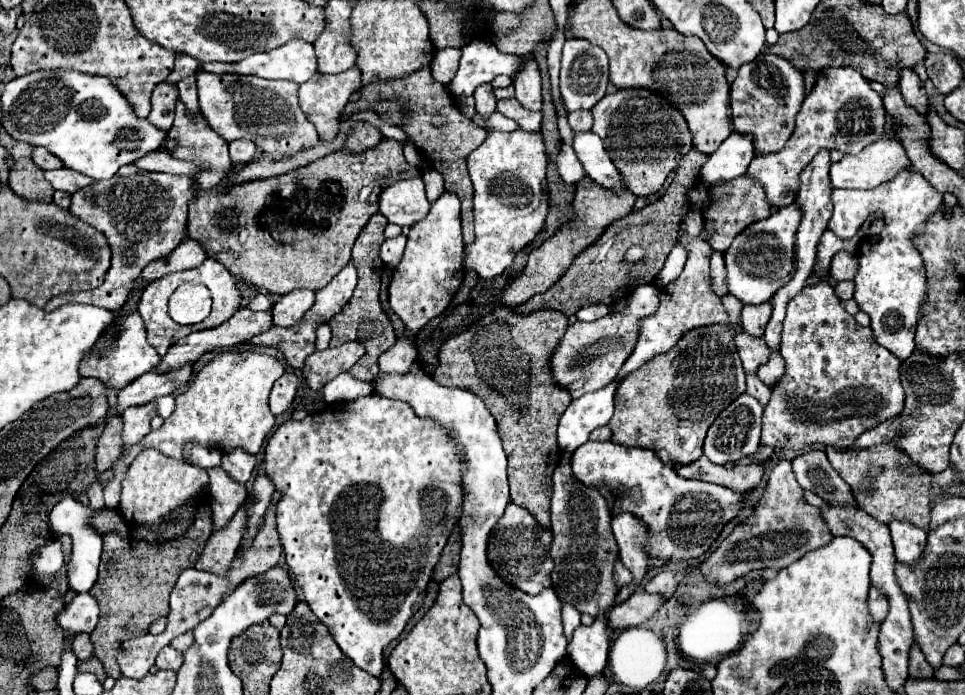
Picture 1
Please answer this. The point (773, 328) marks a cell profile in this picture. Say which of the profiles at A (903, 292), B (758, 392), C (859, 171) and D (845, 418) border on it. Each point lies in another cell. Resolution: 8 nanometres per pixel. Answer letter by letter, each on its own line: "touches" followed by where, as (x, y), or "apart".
A: touches (831, 208)
B: apart
C: touches (828, 176)
D: touches (785, 314)

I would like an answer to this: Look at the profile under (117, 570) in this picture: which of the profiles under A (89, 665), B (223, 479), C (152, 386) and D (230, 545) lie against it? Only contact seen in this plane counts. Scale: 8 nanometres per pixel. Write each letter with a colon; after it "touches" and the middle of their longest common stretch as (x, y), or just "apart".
A: touches (102, 664)
B: touches (211, 516)
C: apart
D: touches (203, 548)

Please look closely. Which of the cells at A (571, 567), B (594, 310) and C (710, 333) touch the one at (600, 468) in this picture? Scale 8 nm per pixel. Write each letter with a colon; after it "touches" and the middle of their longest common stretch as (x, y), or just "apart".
A: touches (589, 485)
B: apart
C: touches (644, 447)

